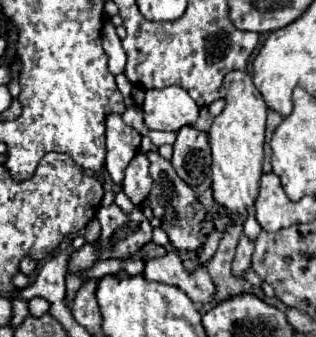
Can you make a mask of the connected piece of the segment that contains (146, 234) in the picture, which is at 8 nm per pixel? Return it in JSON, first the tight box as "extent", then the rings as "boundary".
{"extent":[68,204,152,274],"boundary":[[[110,204],[110,206],[100,206],[100,210],[96,212],[100,224],[102,224],[102,230],[100,230],[100,236],[96,242],[92,244],[84,244],[82,248],[74,250],[68,258],[68,274],[82,274],[86,270],[90,270],[98,260],[126,260],[126,250],[128,254],[136,254],[144,244],[148,244],[152,240],[152,226],[150,222],[146,220],[146,216],[142,214],[142,210],[138,208],[138,212],[132,212],[130,216],[126,216],[116,204]]]}

